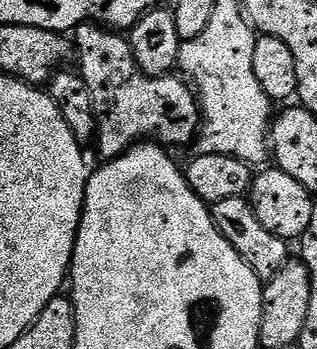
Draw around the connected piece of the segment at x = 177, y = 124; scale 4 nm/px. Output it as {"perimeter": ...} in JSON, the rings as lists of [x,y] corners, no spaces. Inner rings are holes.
{"perimeter":[[[100,23],[78,25],[75,30],[75,53],[81,56],[79,72],[87,83],[93,100],[93,110],[97,116],[95,146],[102,162],[121,157],[134,145],[146,139],[156,139],[162,146],[194,144],[201,127],[201,107],[194,86],[184,76],[170,75],[152,77],[135,63],[135,55],[129,46],[128,36],[114,31]]]}

